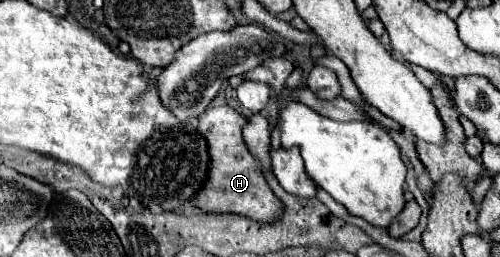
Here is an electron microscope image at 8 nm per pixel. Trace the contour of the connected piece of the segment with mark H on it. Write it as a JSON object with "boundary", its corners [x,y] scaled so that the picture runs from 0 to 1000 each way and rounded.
{"boundary":[[[458,409],[442,416],[414,416],[406,447],[398,447],[394,510],[414,541],[418,595],[422,595],[422,665],[410,728],[394,751],[390,798],[406,821],[426,829],[482,829],[498,837],[502,852],[542,868],[562,844],[566,798],[538,735],[530,689],[518,665],[518,634],[502,611],[494,572],[486,564],[482,494],[494,463],[462,424]]]}

